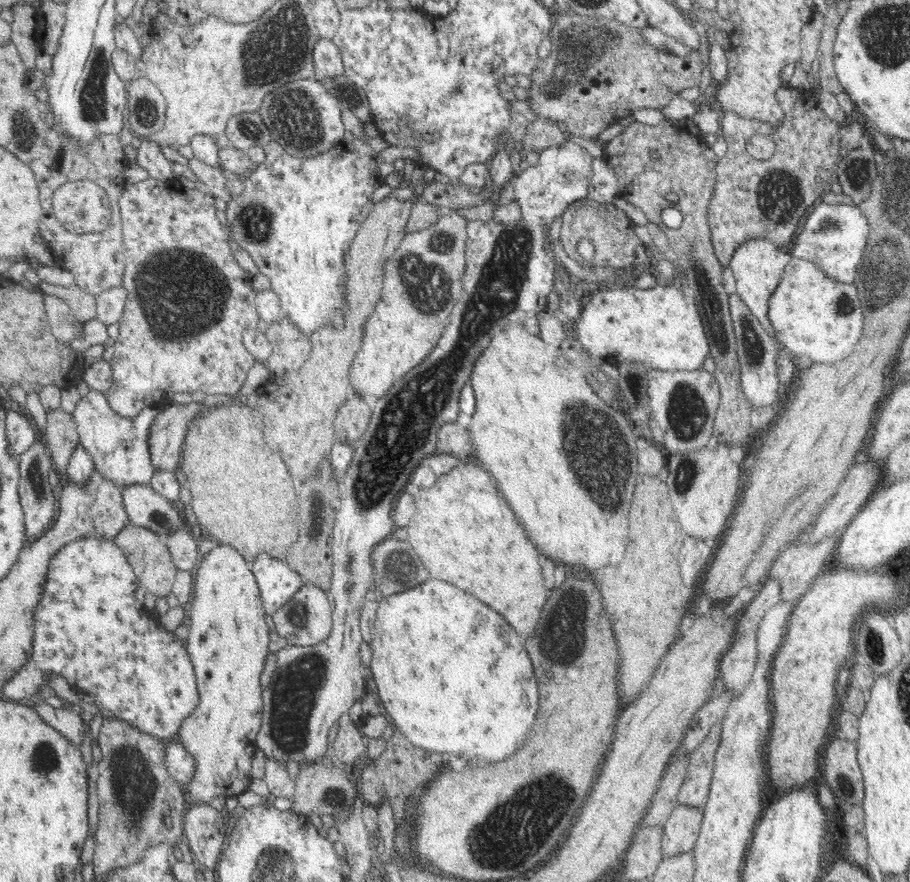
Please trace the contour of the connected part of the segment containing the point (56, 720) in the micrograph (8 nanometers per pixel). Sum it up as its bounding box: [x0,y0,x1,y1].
[34,702,84,746]

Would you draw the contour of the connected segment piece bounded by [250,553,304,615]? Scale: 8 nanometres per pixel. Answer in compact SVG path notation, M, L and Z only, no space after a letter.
M258 554L251 563L266 614L272 615L282 608L304 584L300 574L290 569L286 561L276 560L270 554Z

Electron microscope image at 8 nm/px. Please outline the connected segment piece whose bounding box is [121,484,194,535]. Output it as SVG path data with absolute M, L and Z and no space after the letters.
M131 485L121 490L129 520L136 526L157 534L174 532L178 528L194 528L186 511L160 496L149 485Z

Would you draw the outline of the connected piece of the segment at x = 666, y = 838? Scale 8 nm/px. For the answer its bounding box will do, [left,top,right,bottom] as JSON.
[662,805,703,858]

